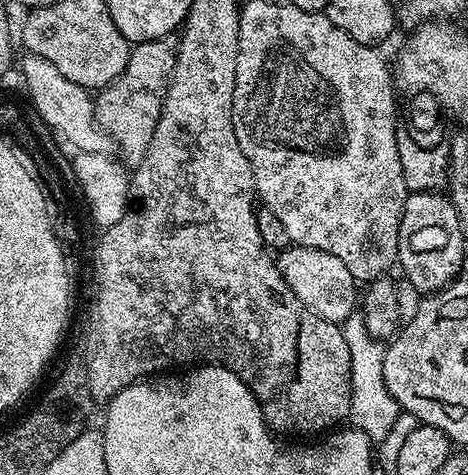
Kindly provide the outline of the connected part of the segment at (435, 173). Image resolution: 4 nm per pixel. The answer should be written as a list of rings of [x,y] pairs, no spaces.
[[[431,93],[412,97],[408,108],[403,108],[396,121],[396,140],[398,141],[398,161],[402,161],[402,177],[406,181],[409,192],[434,191],[449,182],[450,160],[452,157],[452,141],[450,131],[444,128],[444,119],[440,116],[442,104]]]

